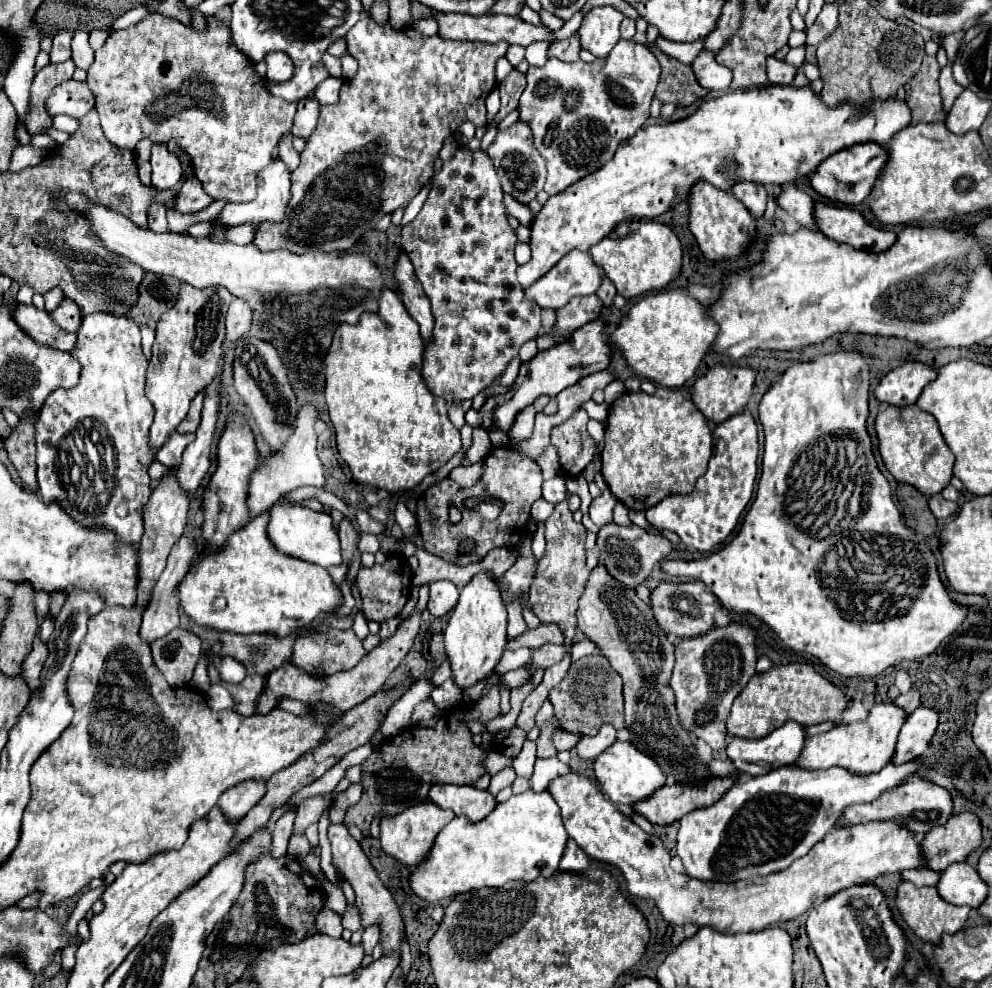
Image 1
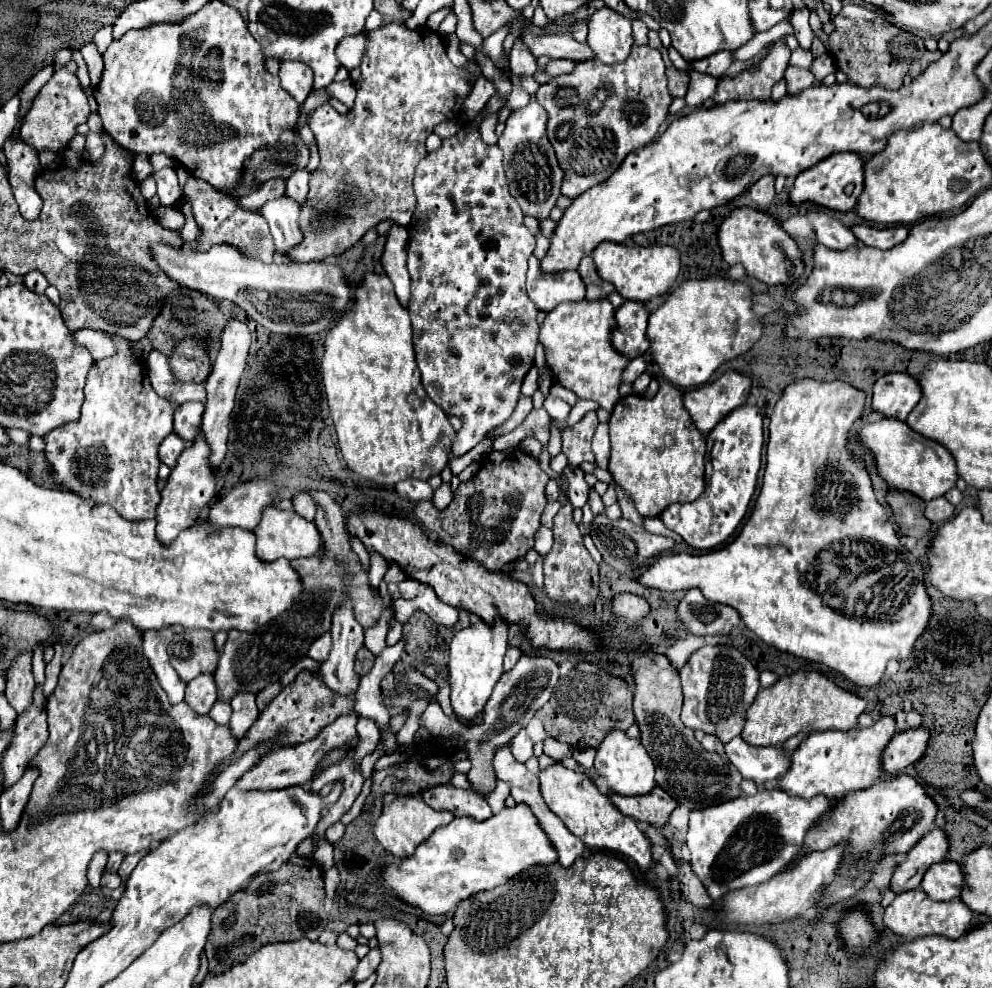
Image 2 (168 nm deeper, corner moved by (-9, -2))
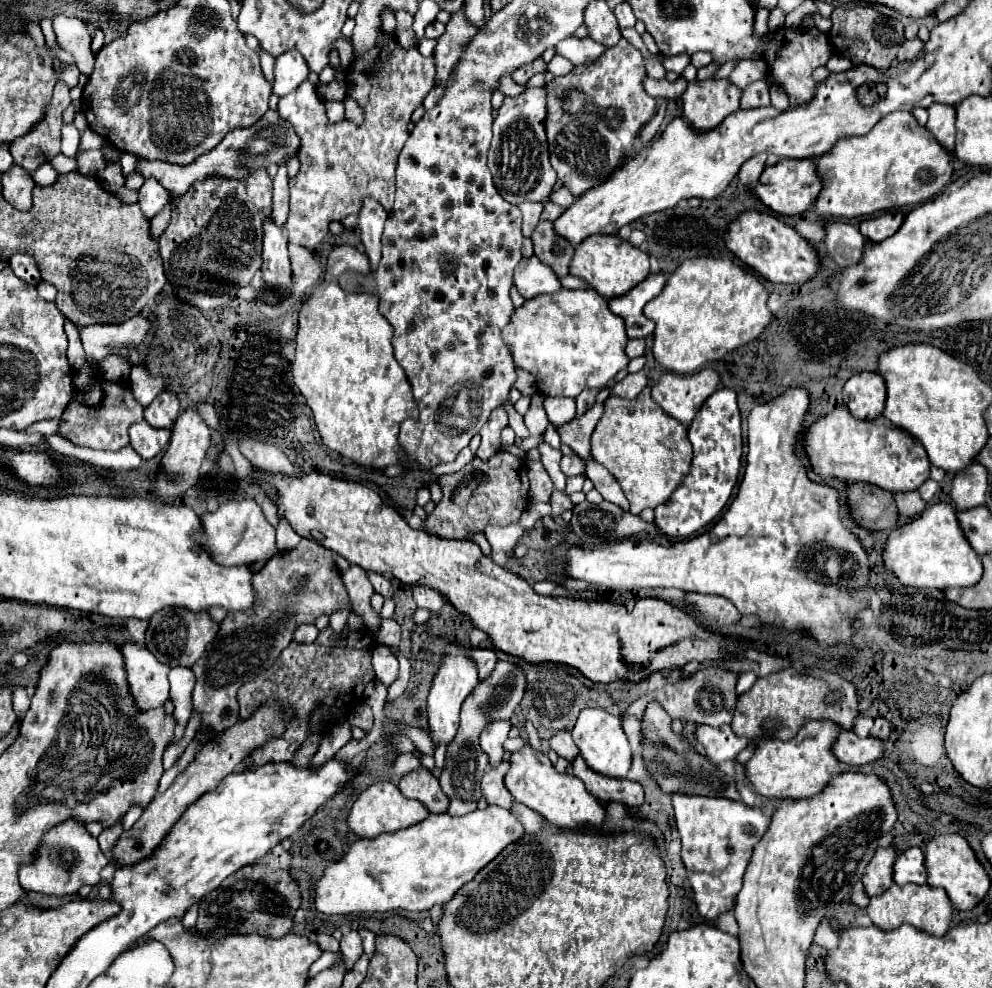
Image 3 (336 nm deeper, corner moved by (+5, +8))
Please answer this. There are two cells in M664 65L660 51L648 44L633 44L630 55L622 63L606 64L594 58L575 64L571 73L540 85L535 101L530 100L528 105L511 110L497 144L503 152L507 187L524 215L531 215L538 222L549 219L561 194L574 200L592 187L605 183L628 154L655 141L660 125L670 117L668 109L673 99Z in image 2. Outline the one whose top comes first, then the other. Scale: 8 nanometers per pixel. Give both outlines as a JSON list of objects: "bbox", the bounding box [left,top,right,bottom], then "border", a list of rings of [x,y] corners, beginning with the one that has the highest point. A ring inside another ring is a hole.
[{"bbox":[535,44,672,199],"border":[[[633,44],[631,53],[622,63],[606,64],[598,58],[575,64],[571,73],[552,78],[550,83],[542,84],[535,94],[535,101],[548,113],[547,137],[564,173],[561,194],[576,199],[592,187],[605,183],[628,154],[649,146],[656,138],[660,125],[668,121],[668,109],[672,95],[667,86],[665,63],[660,51],[648,44]]]},{"bbox":[497,100,564,222],"border":[[[530,100],[528,105],[511,111],[512,114],[505,122],[506,128],[497,142],[498,148],[503,152],[507,187],[524,215],[531,215],[540,222],[549,219],[550,211],[556,206],[561,195],[564,173],[547,137],[549,116],[543,107],[539,106],[538,102]]]}]

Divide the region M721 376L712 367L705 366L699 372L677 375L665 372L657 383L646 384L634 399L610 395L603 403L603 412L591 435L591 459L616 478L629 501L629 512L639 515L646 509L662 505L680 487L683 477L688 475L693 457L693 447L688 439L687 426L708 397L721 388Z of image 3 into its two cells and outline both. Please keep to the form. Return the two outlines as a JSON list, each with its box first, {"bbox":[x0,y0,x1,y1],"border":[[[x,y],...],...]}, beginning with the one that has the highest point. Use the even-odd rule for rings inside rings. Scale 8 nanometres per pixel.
[{"bbox":[651,366,722,426],"border":[[[708,366],[689,375],[664,371],[660,380],[652,383],[651,397],[670,417],[689,426],[704,401],[722,387],[720,379],[719,373]]]},{"bbox":[590,383,693,515],"border":[[[652,383],[646,384],[634,399],[611,394],[603,403],[602,416],[591,435],[590,458],[616,478],[634,515],[668,501],[688,475],[693,457],[687,426],[664,412],[652,400],[651,390]]]}]

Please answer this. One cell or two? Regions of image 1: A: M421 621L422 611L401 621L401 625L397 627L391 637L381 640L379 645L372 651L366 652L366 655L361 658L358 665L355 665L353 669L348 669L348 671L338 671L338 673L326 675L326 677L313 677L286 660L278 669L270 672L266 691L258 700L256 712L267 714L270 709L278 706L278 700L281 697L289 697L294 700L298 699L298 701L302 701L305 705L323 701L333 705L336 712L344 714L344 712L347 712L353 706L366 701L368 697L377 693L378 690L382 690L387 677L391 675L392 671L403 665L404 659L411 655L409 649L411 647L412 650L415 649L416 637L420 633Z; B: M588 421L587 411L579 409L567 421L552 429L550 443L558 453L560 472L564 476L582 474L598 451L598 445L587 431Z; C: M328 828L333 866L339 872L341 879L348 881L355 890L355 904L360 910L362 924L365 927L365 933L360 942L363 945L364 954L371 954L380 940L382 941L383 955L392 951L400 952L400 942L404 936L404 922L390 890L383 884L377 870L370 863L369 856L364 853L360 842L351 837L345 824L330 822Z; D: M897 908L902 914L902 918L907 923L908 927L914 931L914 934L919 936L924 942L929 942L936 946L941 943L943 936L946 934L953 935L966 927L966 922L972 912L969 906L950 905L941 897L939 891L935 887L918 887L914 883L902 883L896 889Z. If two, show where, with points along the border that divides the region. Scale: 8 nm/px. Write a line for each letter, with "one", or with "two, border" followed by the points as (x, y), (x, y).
A: one
B: one
C: two, border (365, 928), (377, 922), (381, 928), (380, 939)
D: one

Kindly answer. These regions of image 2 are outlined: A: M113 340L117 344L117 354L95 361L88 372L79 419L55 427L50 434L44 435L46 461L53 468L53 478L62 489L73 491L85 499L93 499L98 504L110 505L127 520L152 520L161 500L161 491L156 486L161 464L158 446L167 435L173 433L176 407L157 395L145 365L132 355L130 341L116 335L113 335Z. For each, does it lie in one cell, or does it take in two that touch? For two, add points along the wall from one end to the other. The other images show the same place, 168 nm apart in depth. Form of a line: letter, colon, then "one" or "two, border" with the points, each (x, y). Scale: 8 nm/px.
A: one

